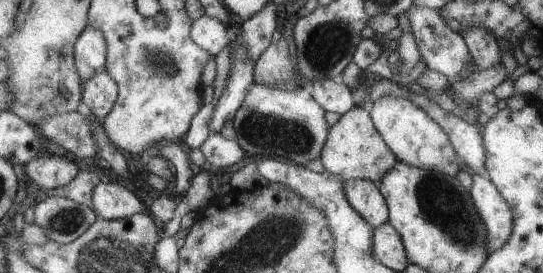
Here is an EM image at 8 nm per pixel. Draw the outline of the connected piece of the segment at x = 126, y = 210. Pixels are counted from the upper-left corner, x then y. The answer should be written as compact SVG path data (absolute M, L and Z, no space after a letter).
M99 182L94 189L93 209L104 220L118 220L135 214L149 212L135 193L113 182Z

